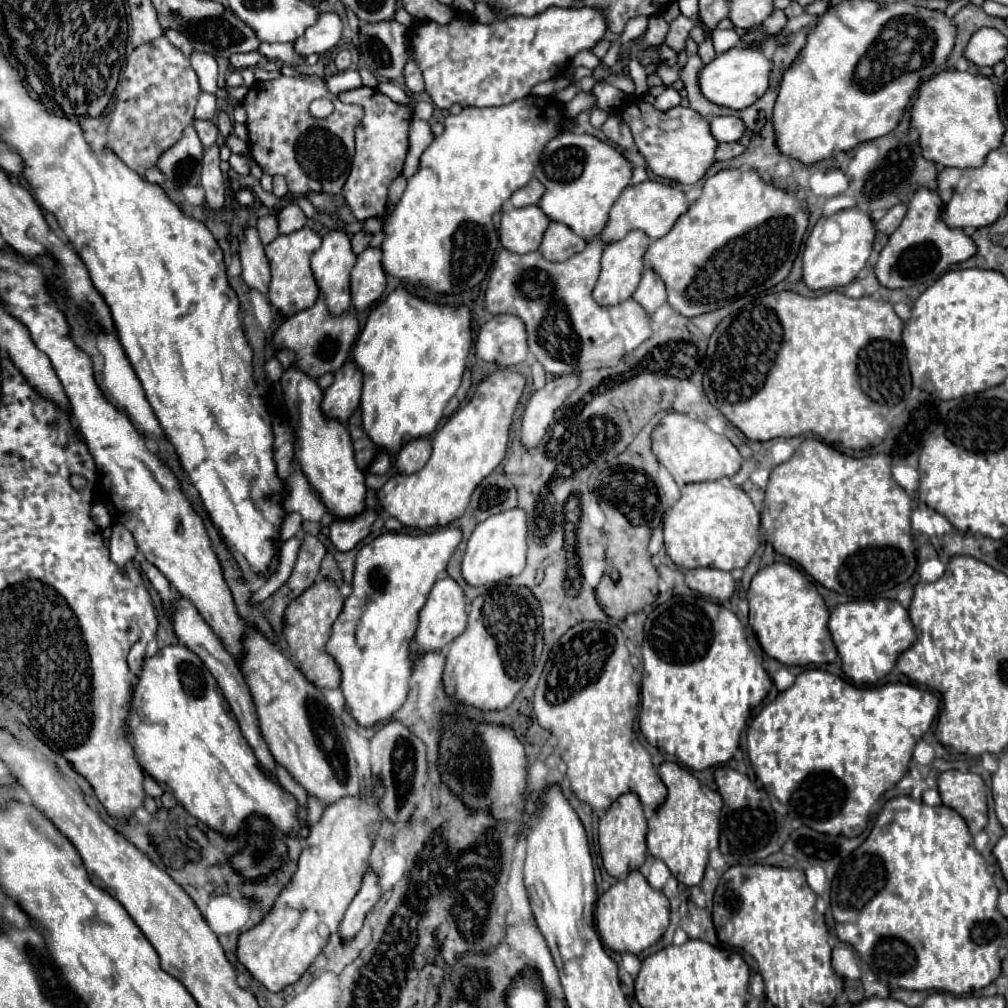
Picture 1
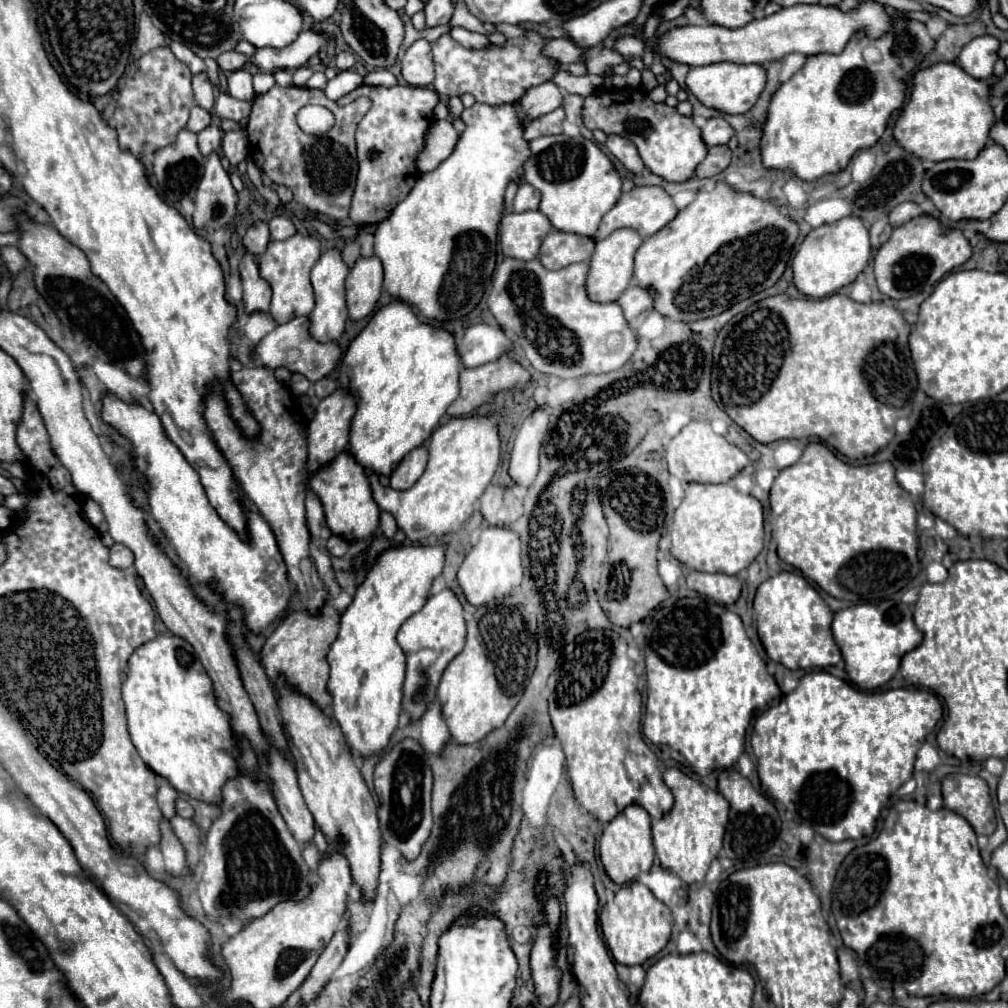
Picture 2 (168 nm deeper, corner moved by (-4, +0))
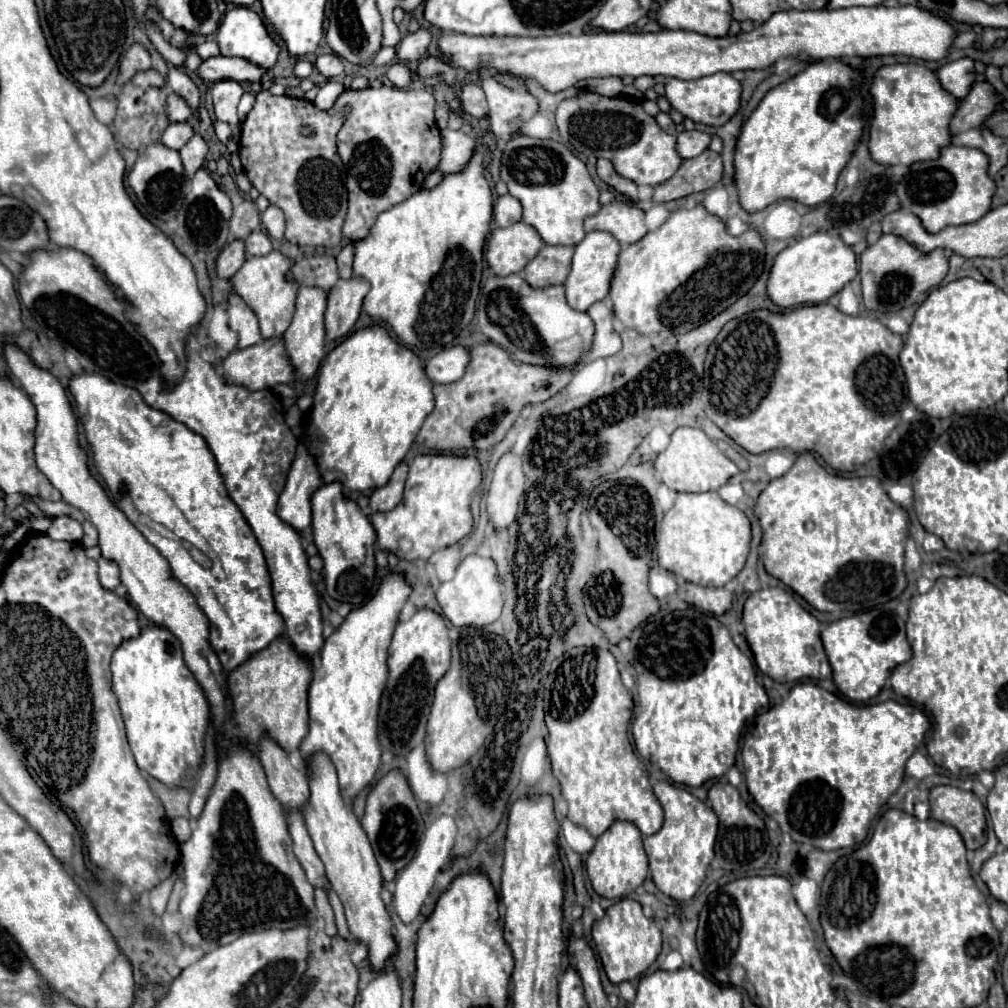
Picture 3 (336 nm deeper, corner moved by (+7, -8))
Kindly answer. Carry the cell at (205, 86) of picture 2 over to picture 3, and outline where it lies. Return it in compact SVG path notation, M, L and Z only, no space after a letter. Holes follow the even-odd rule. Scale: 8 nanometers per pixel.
M168 93L168 101L166 101L166 113L168 113L168 121L170 123L178 123L178 121L186 121L192 111L188 107L188 103L176 95L176 93Z

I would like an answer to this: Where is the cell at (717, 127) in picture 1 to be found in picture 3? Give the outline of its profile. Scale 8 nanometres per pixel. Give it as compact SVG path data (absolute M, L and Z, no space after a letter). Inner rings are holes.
M682 131L676 135L676 151L682 159L698 157L704 149L708 149L710 135L702 131Z

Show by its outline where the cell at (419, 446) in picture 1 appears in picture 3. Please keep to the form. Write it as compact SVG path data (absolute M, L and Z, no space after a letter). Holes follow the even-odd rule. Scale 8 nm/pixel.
M400 463L400 465L394 469L394 473L392 473L388 485L376 489L376 491L370 495L370 513L394 509L394 507L402 501L402 491L404 491L406 475L408 475L408 465L406 465L406 463Z

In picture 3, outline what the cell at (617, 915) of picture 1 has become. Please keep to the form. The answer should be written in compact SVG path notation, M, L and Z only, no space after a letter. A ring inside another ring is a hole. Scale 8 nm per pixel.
M620 899L612 907L608 907L604 923L594 923L591 937L597 954L600 955L602 967L612 983L634 981L656 961L662 951L660 929L642 913L642 905L634 899Z

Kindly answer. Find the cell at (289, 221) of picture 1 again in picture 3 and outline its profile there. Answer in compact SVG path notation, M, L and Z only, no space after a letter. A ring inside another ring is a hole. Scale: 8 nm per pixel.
M250 233L248 239L244 241L244 245L246 245L246 255L250 255L250 257L268 255L272 251L272 243L266 233Z

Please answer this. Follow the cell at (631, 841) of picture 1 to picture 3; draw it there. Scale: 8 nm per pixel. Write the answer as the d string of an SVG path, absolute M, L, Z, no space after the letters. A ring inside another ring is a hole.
M614 821L612 827L596 839L596 847L586 859L586 871L594 891L606 899L618 899L640 887L648 875L648 857L642 847L642 835L630 821Z

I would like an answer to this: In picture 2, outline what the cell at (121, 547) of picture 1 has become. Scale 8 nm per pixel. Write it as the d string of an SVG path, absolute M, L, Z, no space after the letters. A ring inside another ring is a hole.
M115 543L113 547L111 547L111 559L109 559L109 563L113 565L113 567L117 567L117 569L129 569L129 567L133 567L133 553L131 553L131 549L127 549L125 545L119 545L119 543Z

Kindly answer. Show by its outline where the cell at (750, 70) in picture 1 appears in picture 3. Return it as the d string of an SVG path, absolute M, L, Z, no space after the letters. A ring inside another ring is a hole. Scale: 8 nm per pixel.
M714 73L708 77L700 77L694 81L682 81L682 79L670 79L664 85L666 93L664 97L670 101L672 109L682 113L684 117L692 119L694 123L704 123L712 127L724 125L740 107L740 93L742 85L736 81L730 73Z

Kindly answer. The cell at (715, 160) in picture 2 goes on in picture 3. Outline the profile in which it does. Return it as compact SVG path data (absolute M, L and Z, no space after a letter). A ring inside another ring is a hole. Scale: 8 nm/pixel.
M706 149L702 155L682 161L680 169L668 181L656 185L652 199L656 203L682 199L690 193L700 193L714 187L720 179L722 179L722 159L718 153Z

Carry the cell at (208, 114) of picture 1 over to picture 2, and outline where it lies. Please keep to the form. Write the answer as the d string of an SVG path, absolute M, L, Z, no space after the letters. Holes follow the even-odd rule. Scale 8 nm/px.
M195 105L191 109L191 117L187 121L187 129L193 131L193 133L199 133L207 125L211 125L211 113L207 109L199 109L199 105Z

